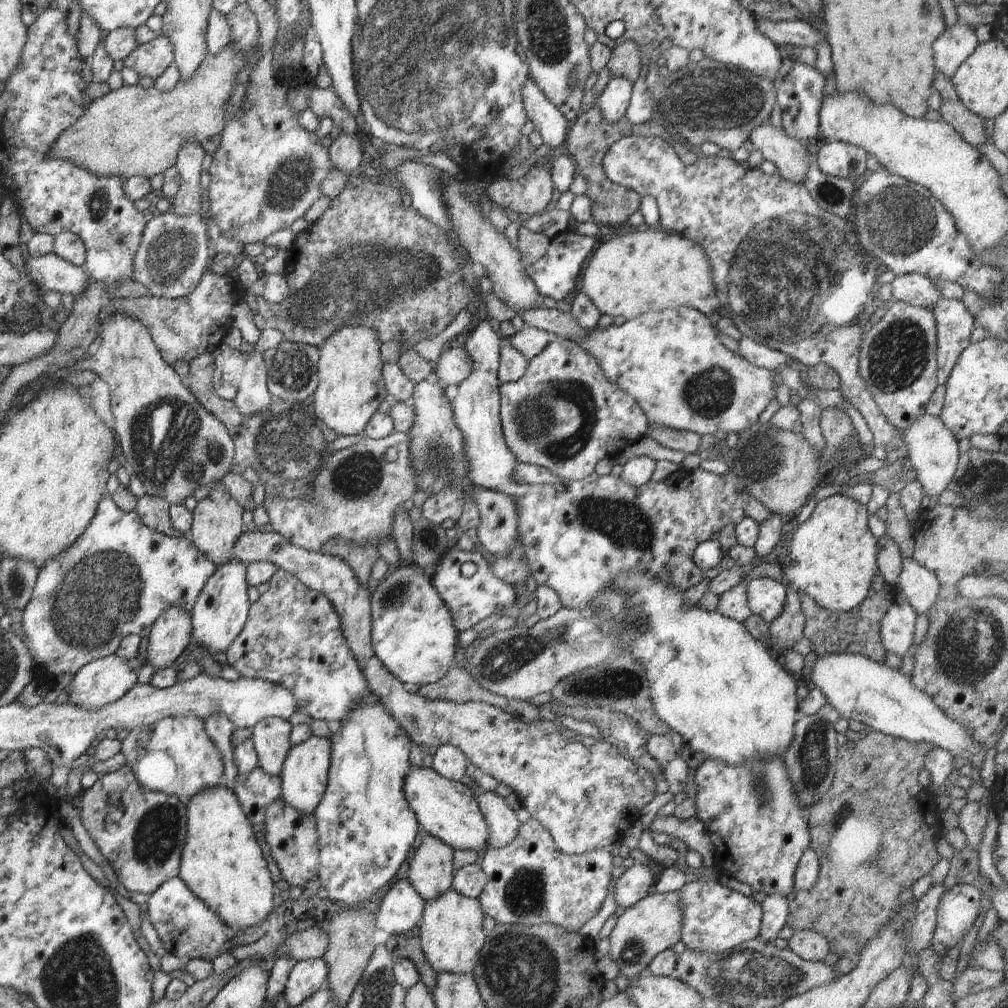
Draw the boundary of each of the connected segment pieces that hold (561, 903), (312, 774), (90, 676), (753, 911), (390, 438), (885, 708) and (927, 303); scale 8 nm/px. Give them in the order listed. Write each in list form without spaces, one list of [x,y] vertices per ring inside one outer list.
[[[530,818],[518,827],[517,836],[509,845],[496,848],[488,846],[481,867],[487,881],[477,898],[483,914],[494,918],[498,925],[526,925],[533,927],[550,923],[561,926],[571,933],[578,930],[596,916],[608,894],[611,881],[612,854],[608,849],[594,849],[581,855],[564,854],[554,842],[552,835],[535,818]]]
[[[312,735],[308,740],[292,745],[284,759],[279,777],[282,798],[299,813],[312,815],[326,790],[331,759],[331,740]]]
[[[117,653],[89,662],[74,675],[70,685],[65,688],[69,701],[86,710],[98,710],[111,702],[116,702],[138,683],[138,672],[143,666],[138,655],[125,659],[119,657]]]
[[[689,879],[678,892],[684,914],[681,941],[686,948],[697,953],[723,953],[747,940],[759,938],[763,912],[751,896],[733,891],[719,882],[703,883]]]
[[[394,431],[392,434],[385,436],[381,439],[371,439],[370,437],[362,437],[360,441],[347,449],[342,449],[339,451],[334,451],[330,456],[325,458],[323,466],[317,473],[317,476],[313,480],[313,489],[311,490],[310,499],[284,499],[279,495],[273,495],[272,497],[266,497],[264,500],[264,506],[268,512],[269,519],[271,520],[273,526],[273,532],[280,534],[282,538],[285,538],[292,545],[297,547],[302,547],[306,550],[320,551],[322,545],[331,540],[331,538],[340,537],[348,542],[363,543],[366,541],[372,546],[377,548],[377,542],[380,537],[392,537],[393,533],[393,514],[395,510],[399,508],[406,500],[410,500],[414,493],[419,490],[417,485],[417,478],[415,470],[411,465],[411,452],[410,452],[410,441],[407,434],[401,433],[400,431]]]
[[[856,653],[818,656],[808,679],[826,695],[840,717],[861,722],[876,732],[908,742],[927,742],[942,747],[953,757],[958,754],[971,764],[971,758],[985,747],[973,741],[971,734],[959,722],[944,714],[924,691],[918,690],[910,677],[884,662],[877,663]]]
[[[920,273],[896,275],[890,287],[896,301],[925,309],[932,309],[942,296],[935,283]]]

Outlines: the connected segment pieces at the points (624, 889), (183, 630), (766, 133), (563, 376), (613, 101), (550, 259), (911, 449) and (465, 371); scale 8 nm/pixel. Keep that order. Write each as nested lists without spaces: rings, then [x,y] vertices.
[[[635,862],[615,882],[615,900],[618,905],[628,908],[652,893],[656,882],[648,865]]]
[[[170,607],[156,619],[149,632],[146,662],[155,669],[170,667],[193,638],[191,613]]]
[[[769,122],[757,126],[749,138],[764,160],[776,165],[777,174],[784,180],[803,182],[811,164],[809,152],[799,140],[790,138],[782,128],[774,128]]]
[[[558,337],[553,342],[549,342],[544,350],[540,351],[534,358],[529,360],[526,374],[522,375],[520,380],[511,383],[501,383],[499,387],[501,398],[501,427],[505,443],[510,452],[515,456],[518,463],[536,465],[548,469],[551,473],[557,474],[564,482],[581,481],[594,472],[597,462],[600,462],[605,456],[616,458],[620,451],[623,451],[628,444],[638,442],[642,437],[647,436],[647,425],[649,424],[647,416],[642,407],[625,390],[619,389],[600,368],[596,359],[589,355],[578,343],[572,339]]]
[[[611,77],[596,99],[596,106],[608,122],[615,123],[624,118],[632,91],[633,84],[626,77]]]
[[[564,231],[551,238],[549,252],[540,260],[531,265],[526,265],[528,276],[534,281],[539,290],[539,294],[559,300],[569,300],[579,290],[580,276],[588,258],[592,255],[592,250],[596,244],[596,239],[591,236],[579,235],[572,231]]]
[[[924,414],[919,416],[902,436],[910,456],[913,477],[923,486],[928,496],[937,496],[950,484],[958,463],[958,440],[951,430],[940,420],[940,417]]]
[[[451,348],[439,356],[434,367],[437,369],[440,383],[446,384],[446,386],[449,384],[458,386],[470,376],[472,363],[472,359],[464,349]]]

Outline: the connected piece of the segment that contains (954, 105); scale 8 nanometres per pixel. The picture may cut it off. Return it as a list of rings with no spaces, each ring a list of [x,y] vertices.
[[[940,70],[935,72],[933,88],[940,95],[941,105],[938,111],[946,124],[953,126],[954,130],[974,148],[990,141],[984,128],[985,118],[964,106],[951,79]]]

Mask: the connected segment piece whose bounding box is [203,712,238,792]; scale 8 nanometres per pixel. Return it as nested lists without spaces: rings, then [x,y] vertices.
[[[215,712],[214,714],[207,716],[203,721],[205,722],[205,729],[208,736],[214,741],[216,748],[218,748],[222,755],[226,778],[228,778],[226,787],[233,792],[233,784],[238,772],[236,765],[233,762],[234,748],[231,745],[230,739],[236,726],[221,712]]]

